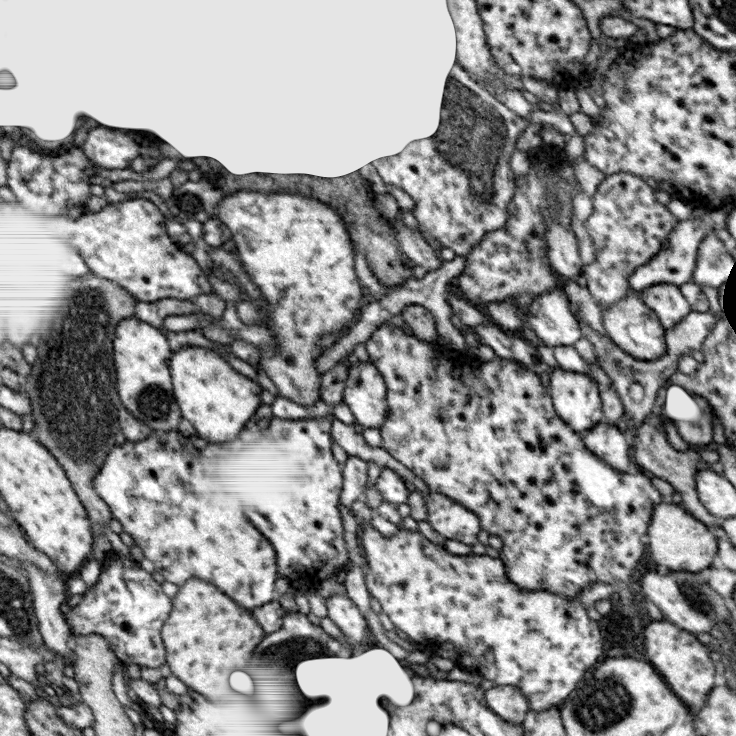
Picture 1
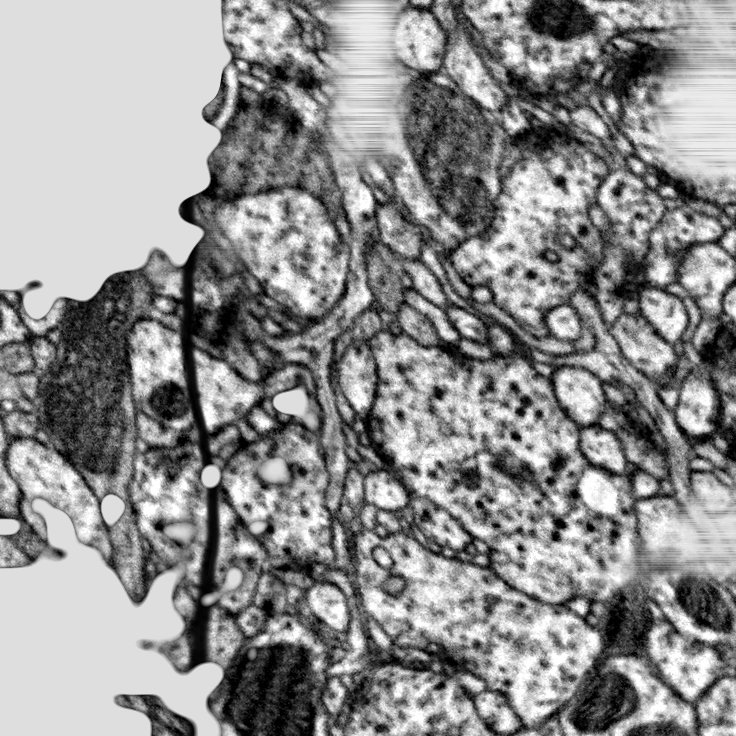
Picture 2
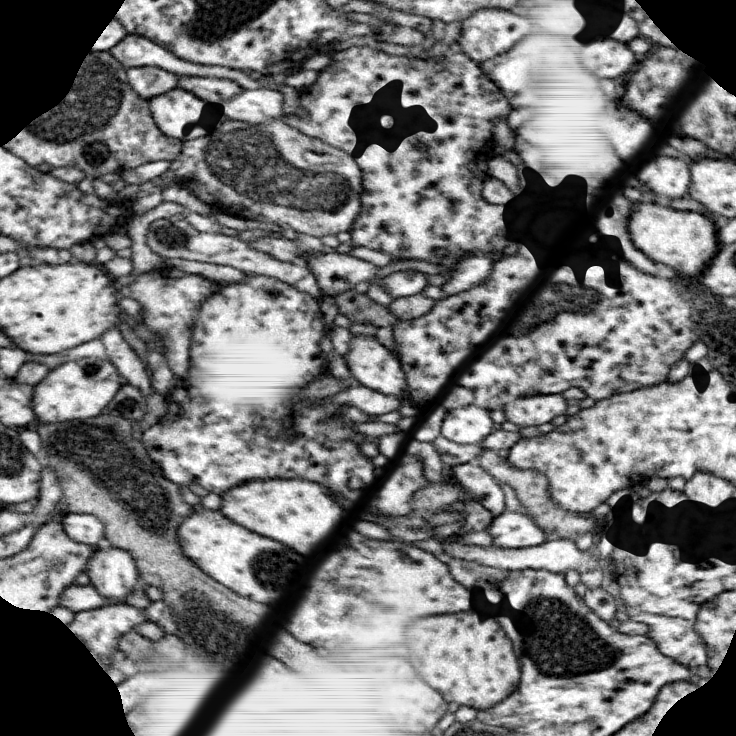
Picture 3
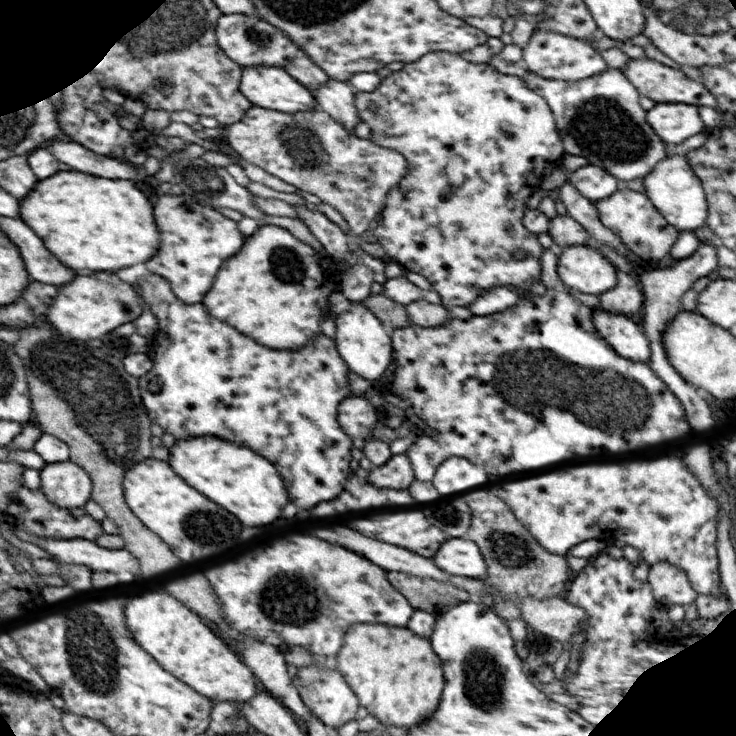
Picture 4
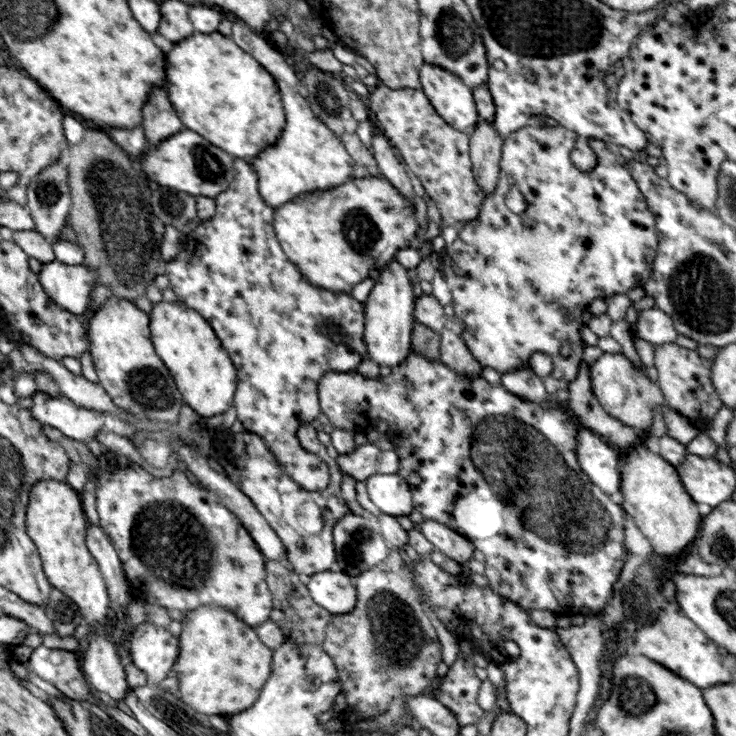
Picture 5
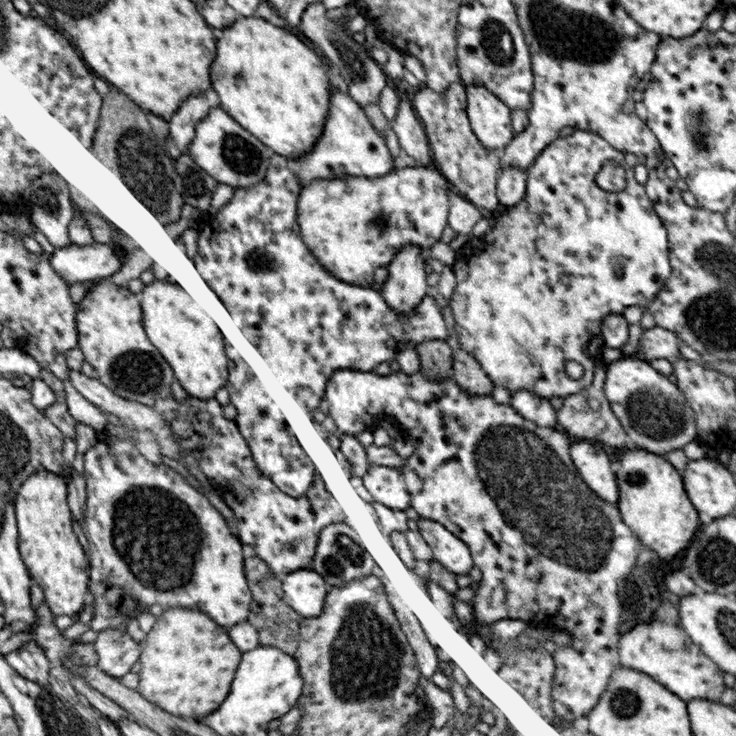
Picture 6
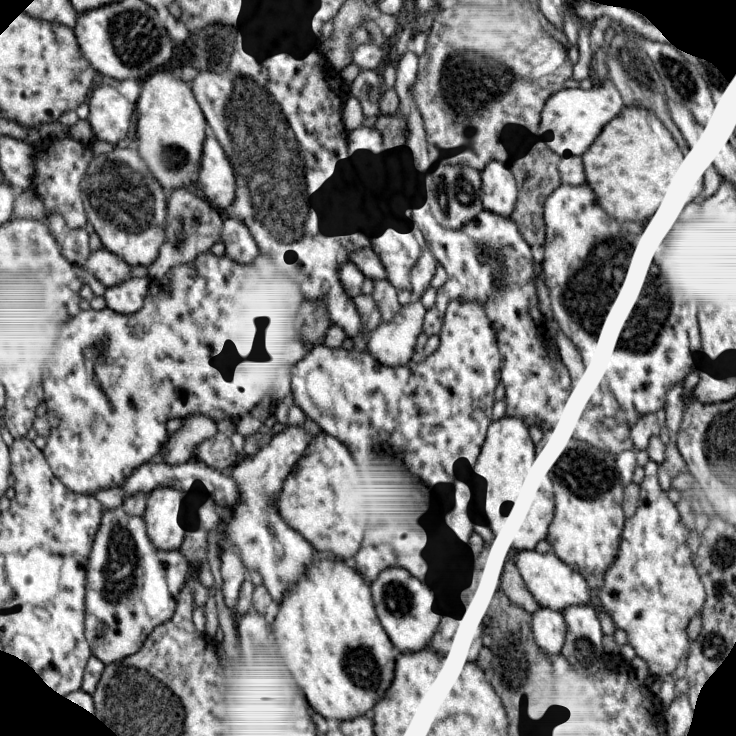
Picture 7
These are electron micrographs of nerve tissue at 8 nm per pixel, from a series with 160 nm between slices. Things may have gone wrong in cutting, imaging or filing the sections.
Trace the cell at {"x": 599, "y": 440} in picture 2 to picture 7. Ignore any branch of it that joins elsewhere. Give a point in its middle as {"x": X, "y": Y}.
{"x": 216, "y": 176}

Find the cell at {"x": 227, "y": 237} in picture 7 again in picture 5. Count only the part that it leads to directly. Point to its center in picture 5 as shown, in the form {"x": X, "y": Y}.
{"x": 523, "y": 383}

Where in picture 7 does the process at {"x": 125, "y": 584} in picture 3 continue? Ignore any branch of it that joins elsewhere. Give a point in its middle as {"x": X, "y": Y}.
{"x": 555, "y": 584}

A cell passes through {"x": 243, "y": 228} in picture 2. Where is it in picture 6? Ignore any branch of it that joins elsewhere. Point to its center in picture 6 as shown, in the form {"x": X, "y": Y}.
{"x": 355, "y": 225}

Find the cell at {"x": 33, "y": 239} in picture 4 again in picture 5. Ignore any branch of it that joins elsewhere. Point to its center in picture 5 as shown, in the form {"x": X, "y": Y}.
{"x": 160, "y": 122}

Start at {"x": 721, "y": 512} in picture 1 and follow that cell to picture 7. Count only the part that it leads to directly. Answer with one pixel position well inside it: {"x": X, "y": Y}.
{"x": 109, "y": 115}

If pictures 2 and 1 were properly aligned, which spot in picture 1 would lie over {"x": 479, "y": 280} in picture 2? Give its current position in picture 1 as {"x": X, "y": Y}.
{"x": 488, "y": 280}

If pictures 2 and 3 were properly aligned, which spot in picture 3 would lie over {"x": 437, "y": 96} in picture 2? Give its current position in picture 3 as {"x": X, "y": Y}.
{"x": 225, "y": 132}

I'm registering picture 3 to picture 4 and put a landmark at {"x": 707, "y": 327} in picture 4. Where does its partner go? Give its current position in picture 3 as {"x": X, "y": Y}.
{"x": 655, "y": 206}

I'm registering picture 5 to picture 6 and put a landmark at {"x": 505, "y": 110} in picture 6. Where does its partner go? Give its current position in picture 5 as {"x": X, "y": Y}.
{"x": 474, "y": 109}

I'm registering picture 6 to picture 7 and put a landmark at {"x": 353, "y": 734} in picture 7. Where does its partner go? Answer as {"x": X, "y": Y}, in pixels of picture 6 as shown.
{"x": 231, "y": 18}

